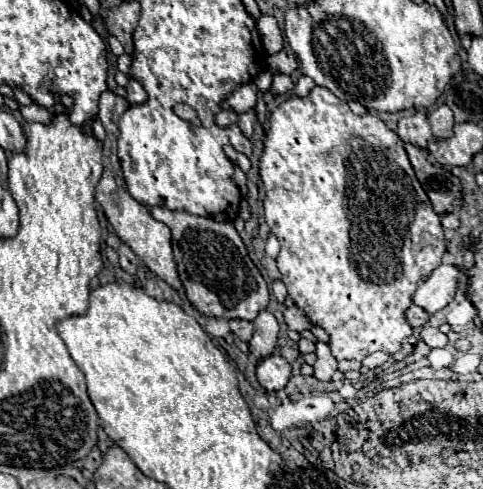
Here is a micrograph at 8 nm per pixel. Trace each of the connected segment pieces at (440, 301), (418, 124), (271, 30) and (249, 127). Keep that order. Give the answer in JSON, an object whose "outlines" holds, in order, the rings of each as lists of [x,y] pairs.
{"outlines":[[[[440,264],[416,290],[412,302],[430,314],[436,314],[452,302],[458,288],[458,274],[460,270],[454,264]]],[[[416,112],[414,116],[400,118],[396,134],[402,138],[402,142],[414,144],[418,148],[426,148],[426,144],[432,140],[430,124],[426,122],[426,114],[424,112]]],[[[260,16],[260,20],[256,22],[256,28],[262,36],[262,44],[268,54],[276,54],[282,50],[282,42],[284,42],[282,32],[272,16]]],[[[246,112],[246,114],[240,114],[240,116],[238,116],[238,128],[242,130],[242,134],[244,134],[246,138],[252,136],[252,132],[254,132],[254,122],[256,122],[256,114],[254,114],[254,112]]]]}

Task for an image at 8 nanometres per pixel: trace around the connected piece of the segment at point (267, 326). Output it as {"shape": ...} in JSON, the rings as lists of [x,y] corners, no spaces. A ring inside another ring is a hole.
{"shape":[[[262,312],[258,320],[254,320],[254,336],[248,342],[250,352],[258,360],[262,360],[274,352],[276,340],[278,340],[278,322],[270,312]]]}

